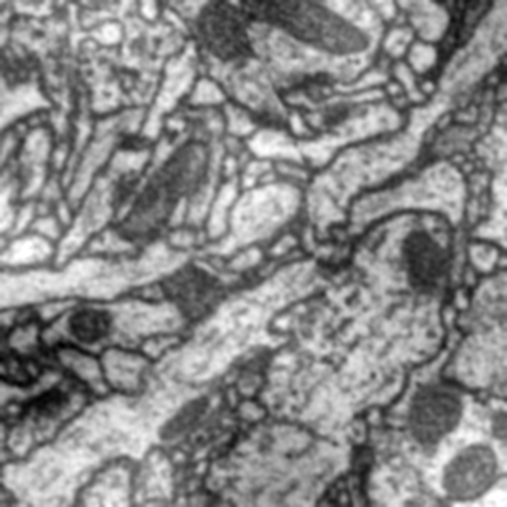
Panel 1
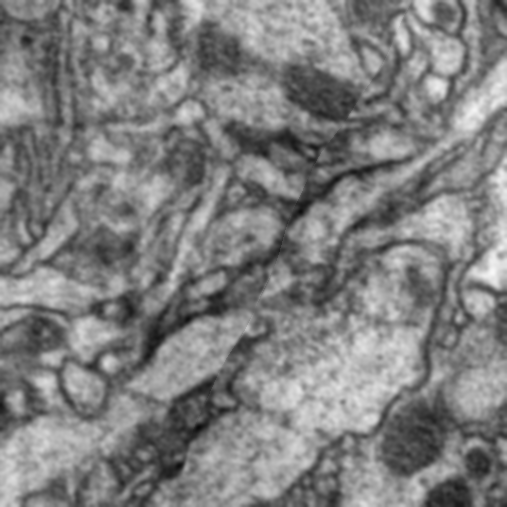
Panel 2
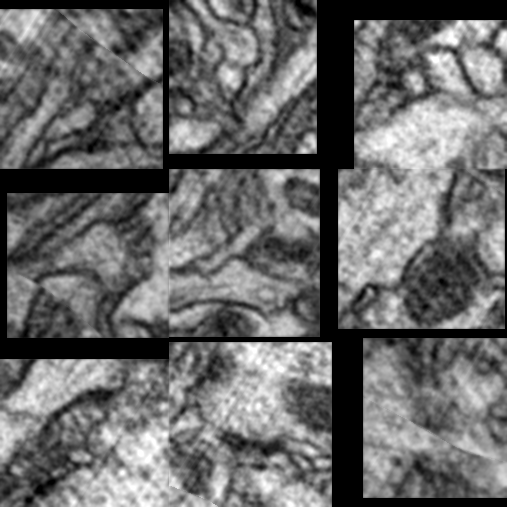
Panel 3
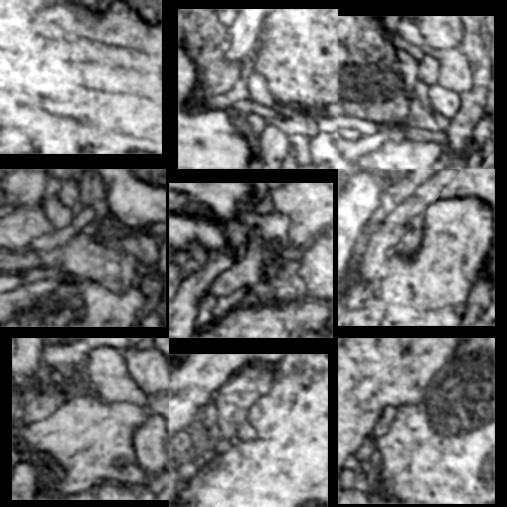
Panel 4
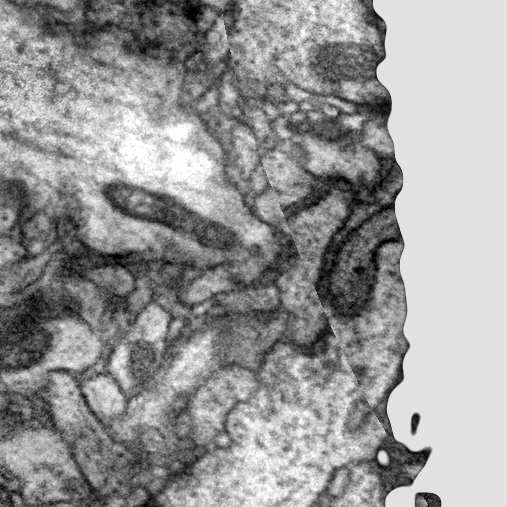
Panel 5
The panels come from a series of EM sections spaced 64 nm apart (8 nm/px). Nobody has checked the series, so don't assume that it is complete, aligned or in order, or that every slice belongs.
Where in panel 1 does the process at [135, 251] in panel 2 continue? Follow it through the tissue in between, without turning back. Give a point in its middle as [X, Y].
[179, 211]

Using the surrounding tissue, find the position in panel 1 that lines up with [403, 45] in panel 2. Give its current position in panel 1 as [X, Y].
[389, 13]

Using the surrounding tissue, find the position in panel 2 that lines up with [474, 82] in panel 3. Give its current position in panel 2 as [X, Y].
[76, 405]

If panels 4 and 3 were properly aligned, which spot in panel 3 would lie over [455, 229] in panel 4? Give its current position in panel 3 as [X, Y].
[70, 299]

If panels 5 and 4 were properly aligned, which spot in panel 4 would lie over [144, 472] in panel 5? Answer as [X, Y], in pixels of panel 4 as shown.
[169, 469]

